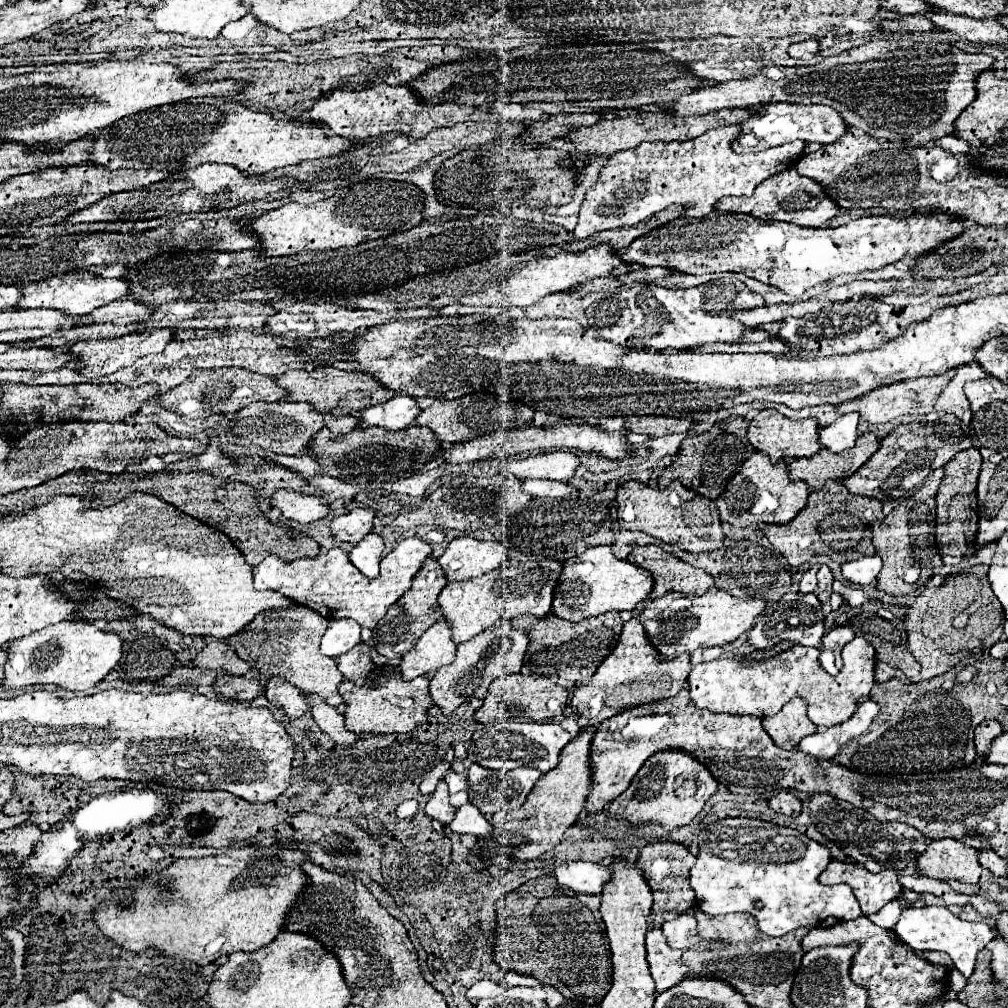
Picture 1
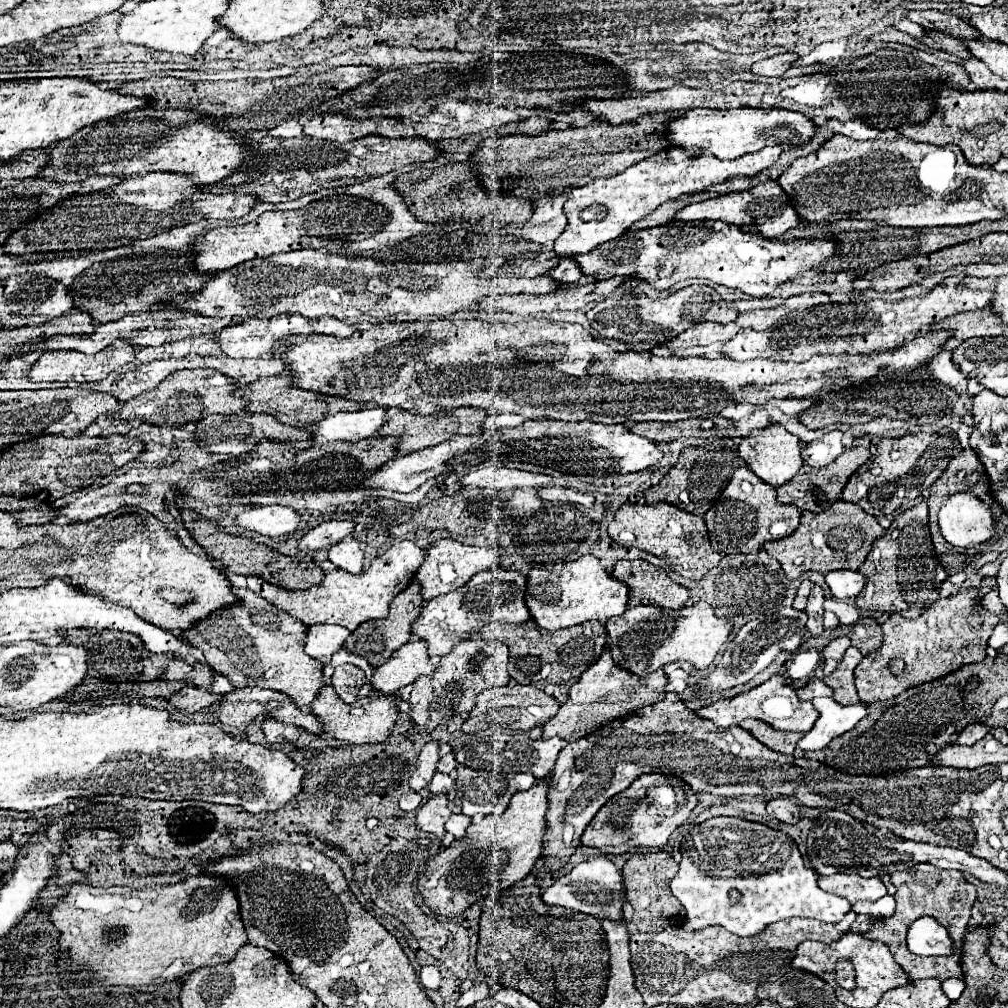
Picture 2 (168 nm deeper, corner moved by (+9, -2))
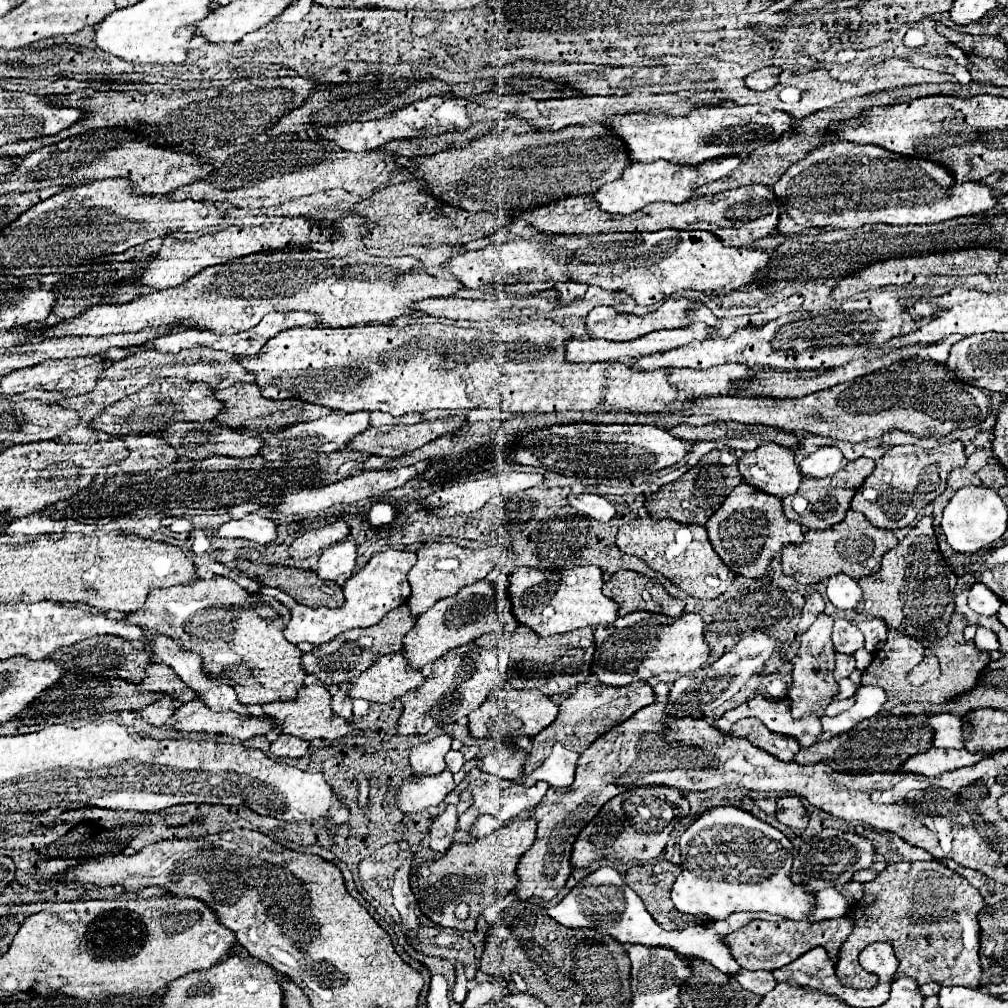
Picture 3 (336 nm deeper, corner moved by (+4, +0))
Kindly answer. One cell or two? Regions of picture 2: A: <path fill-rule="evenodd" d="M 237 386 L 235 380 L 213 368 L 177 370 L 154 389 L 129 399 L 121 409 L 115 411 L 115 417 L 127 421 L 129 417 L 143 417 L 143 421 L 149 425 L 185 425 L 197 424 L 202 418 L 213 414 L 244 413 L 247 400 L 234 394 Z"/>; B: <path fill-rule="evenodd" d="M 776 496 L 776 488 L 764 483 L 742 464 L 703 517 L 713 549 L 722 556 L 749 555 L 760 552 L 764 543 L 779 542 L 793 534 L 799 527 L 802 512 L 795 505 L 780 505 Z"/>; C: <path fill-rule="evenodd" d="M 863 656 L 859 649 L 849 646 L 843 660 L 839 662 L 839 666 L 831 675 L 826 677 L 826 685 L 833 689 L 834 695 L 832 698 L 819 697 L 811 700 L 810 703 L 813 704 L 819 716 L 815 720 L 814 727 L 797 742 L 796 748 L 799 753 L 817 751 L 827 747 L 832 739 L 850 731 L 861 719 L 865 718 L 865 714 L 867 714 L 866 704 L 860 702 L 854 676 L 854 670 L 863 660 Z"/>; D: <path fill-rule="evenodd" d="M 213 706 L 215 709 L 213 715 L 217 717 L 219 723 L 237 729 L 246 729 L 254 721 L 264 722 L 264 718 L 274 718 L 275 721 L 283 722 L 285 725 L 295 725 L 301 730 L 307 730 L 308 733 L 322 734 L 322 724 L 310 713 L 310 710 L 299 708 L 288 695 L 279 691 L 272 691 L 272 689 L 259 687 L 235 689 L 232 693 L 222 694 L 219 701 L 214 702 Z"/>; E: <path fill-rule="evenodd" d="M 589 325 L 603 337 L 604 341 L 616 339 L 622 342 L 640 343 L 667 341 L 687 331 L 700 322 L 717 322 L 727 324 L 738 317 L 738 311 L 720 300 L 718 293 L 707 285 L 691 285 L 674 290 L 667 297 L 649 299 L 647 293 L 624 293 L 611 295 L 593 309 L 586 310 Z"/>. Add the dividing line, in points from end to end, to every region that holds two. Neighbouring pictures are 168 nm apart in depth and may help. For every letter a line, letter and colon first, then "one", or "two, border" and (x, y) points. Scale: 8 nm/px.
A: one
B: one
C: two, border (832, 698), (841, 704), (859, 702)
D: one
E: one

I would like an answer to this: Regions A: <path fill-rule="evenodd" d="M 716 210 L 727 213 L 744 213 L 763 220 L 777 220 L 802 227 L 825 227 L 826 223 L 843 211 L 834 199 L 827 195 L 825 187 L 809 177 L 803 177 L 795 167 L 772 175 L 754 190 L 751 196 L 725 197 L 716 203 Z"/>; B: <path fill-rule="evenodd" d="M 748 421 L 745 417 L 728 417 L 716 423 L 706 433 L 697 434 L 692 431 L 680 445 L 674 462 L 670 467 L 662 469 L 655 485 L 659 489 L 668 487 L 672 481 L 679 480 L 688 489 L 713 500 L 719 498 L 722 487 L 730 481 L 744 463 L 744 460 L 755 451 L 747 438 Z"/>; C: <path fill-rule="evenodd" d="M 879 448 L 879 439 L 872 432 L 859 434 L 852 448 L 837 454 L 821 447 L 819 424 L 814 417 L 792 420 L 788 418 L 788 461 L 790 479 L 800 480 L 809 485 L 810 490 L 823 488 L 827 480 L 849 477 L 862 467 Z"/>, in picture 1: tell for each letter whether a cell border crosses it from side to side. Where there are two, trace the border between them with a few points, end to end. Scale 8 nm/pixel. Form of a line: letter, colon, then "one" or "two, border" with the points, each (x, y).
A: one
B: one
C: two, border (821, 447), (811, 455), (796, 457), (789, 461)

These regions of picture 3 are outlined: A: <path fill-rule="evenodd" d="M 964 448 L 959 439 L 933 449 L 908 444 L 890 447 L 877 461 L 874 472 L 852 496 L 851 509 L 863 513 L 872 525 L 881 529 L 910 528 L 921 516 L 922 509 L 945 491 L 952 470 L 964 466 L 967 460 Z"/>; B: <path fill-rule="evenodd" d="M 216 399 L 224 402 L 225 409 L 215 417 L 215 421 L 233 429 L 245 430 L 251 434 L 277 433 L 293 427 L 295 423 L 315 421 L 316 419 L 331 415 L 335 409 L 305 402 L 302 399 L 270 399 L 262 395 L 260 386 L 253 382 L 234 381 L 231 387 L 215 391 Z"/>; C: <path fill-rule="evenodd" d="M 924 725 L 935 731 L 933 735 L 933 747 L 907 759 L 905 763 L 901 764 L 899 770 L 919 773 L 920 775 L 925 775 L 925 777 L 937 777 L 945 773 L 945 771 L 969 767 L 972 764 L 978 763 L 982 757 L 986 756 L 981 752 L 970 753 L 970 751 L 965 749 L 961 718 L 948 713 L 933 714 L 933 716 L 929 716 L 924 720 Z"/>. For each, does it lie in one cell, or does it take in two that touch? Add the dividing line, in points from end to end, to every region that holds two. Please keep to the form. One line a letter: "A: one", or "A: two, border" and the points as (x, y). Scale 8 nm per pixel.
A: one
B: one
C: two, border (933, 747), (949, 748), (964, 748)

